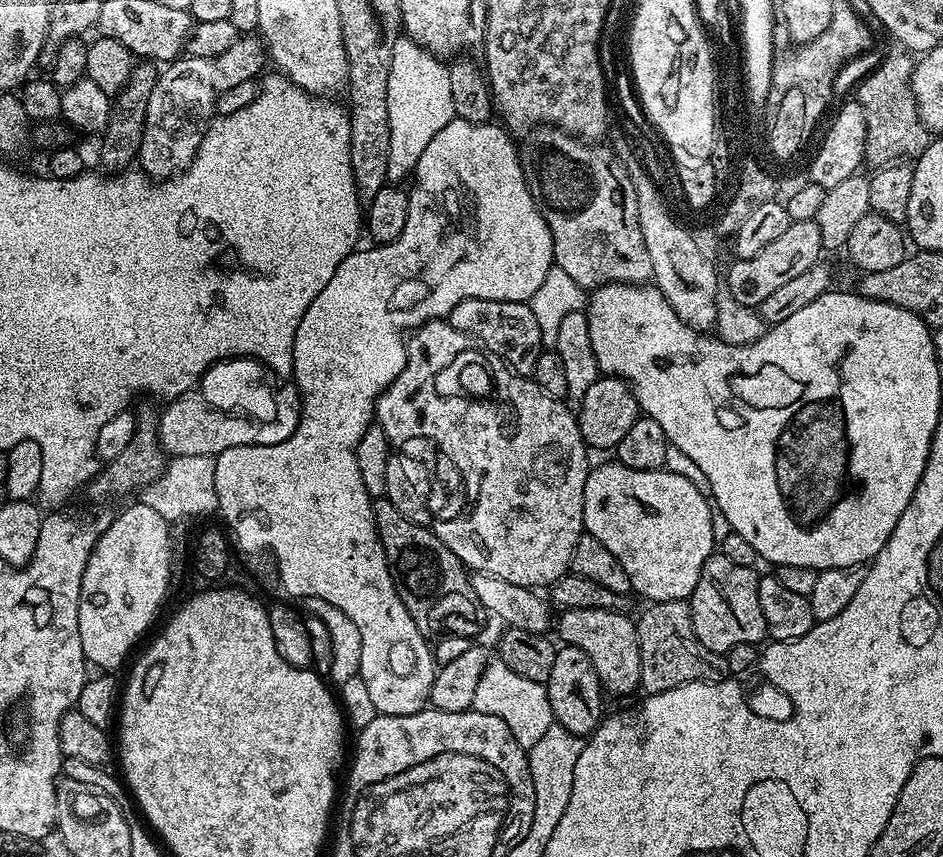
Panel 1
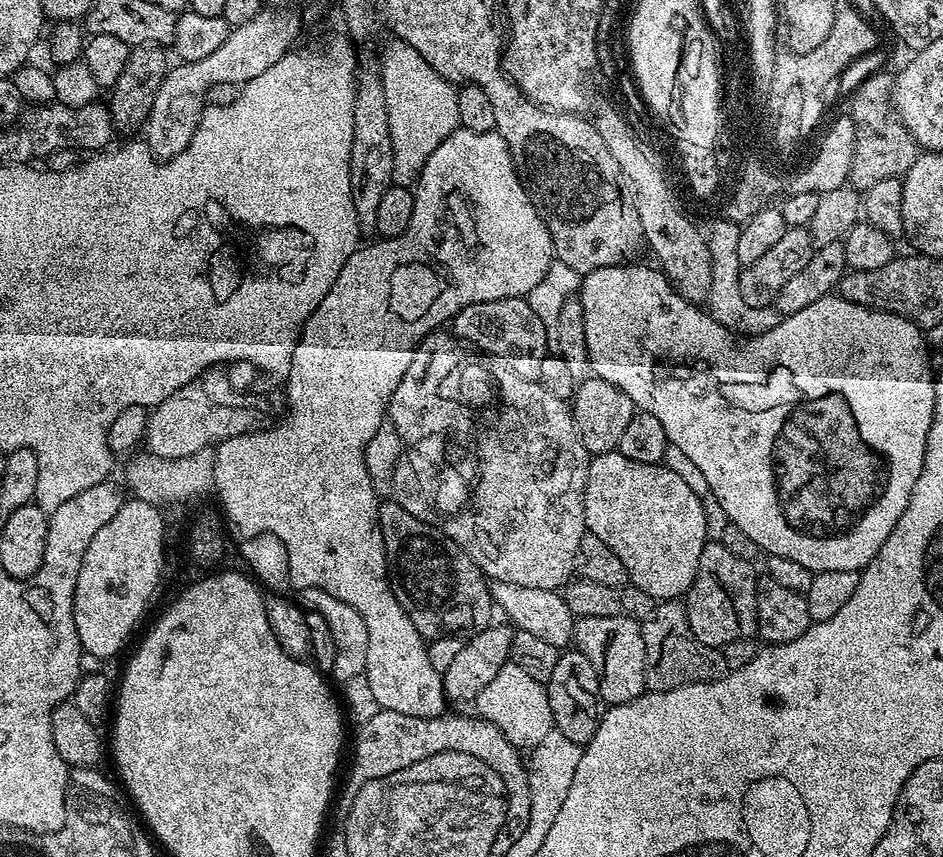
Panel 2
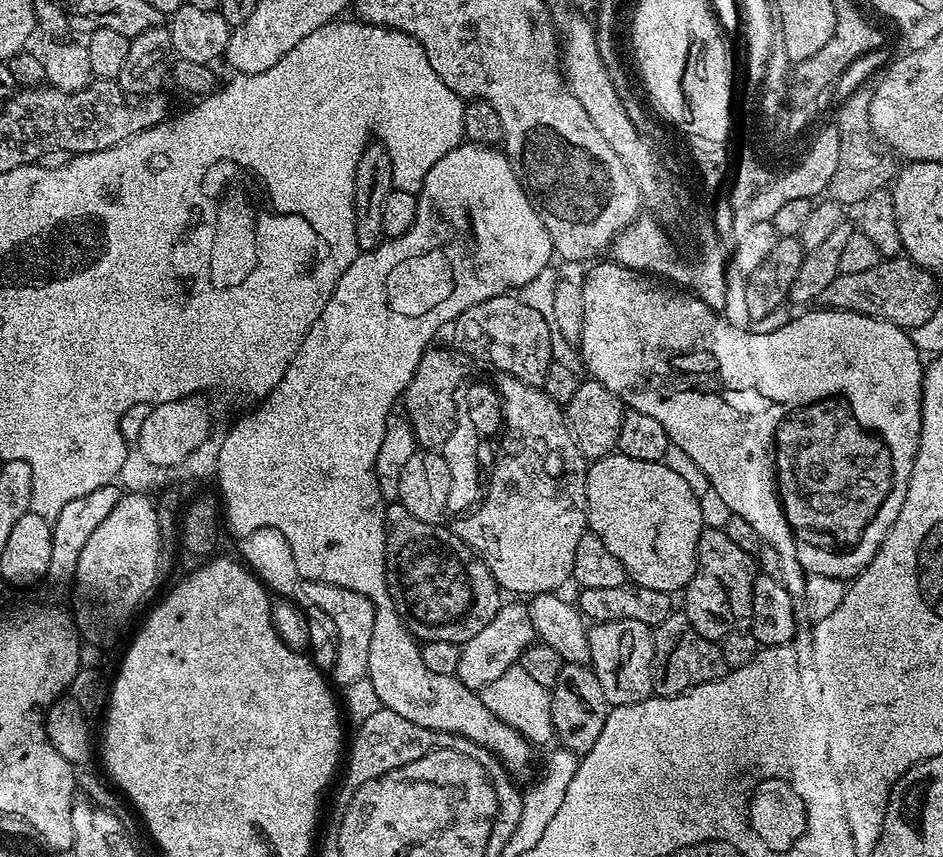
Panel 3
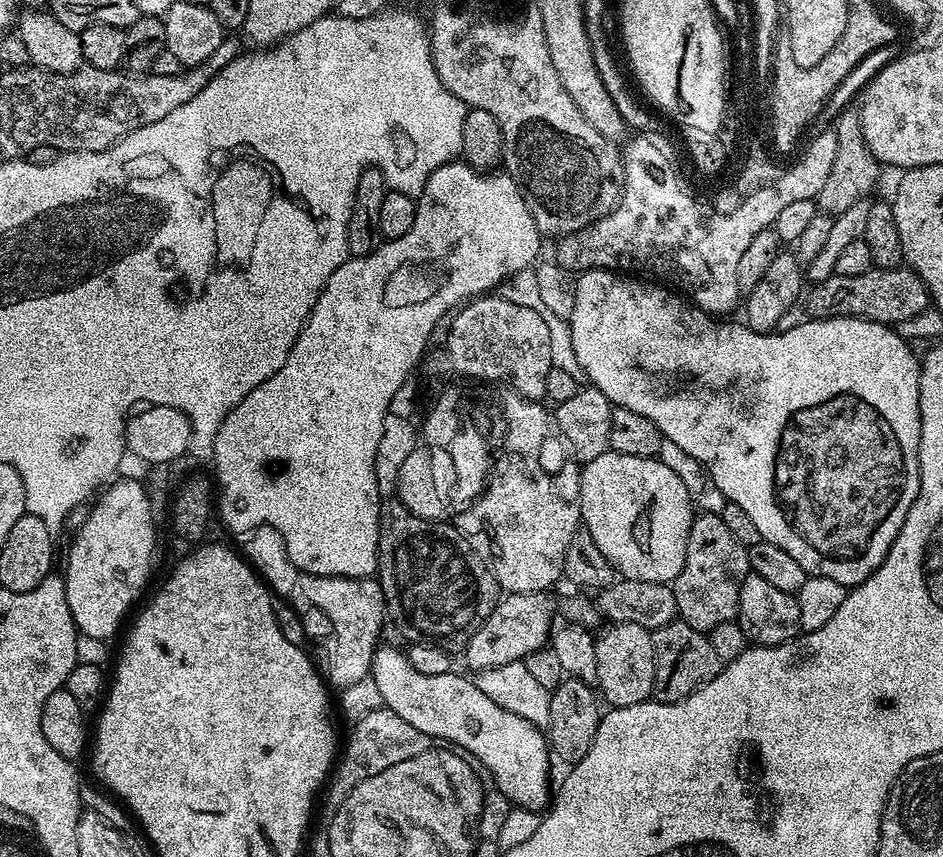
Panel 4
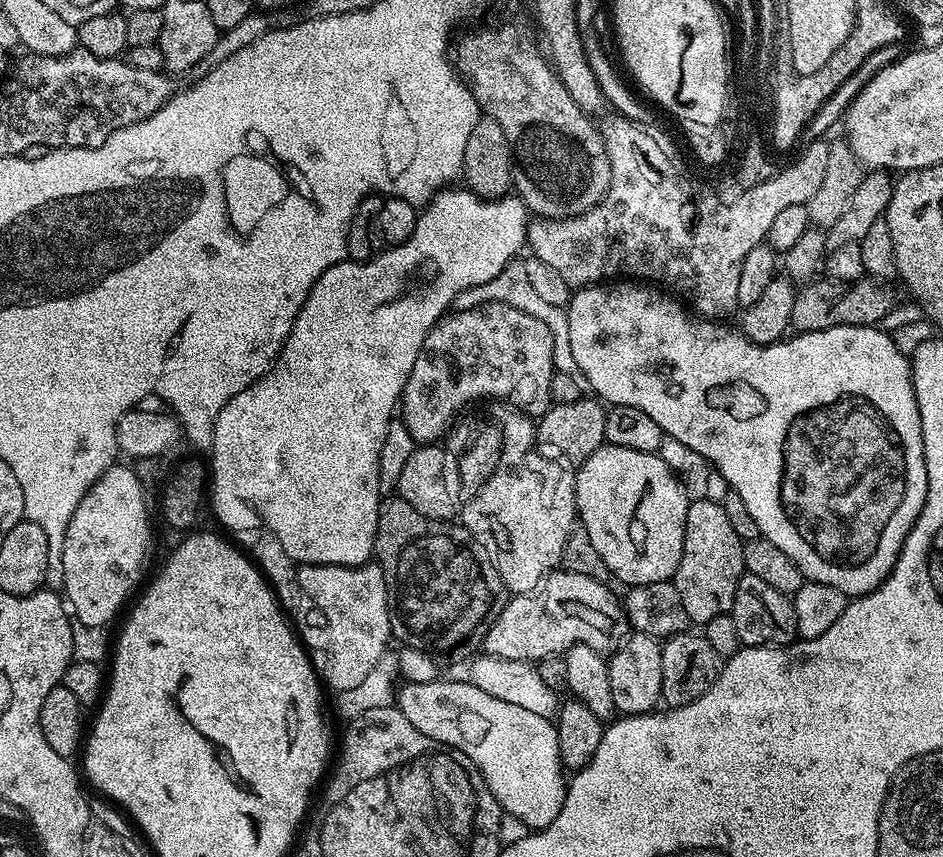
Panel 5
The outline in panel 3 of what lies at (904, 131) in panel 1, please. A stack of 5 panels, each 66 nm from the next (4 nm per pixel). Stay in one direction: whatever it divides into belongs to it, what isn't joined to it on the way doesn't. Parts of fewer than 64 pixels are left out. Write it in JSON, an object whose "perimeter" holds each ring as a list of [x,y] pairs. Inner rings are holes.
{"perimeter":[[[861,86],[840,104],[842,105],[840,113],[834,120],[835,127],[840,130],[840,158],[838,170],[830,185],[830,196],[841,206],[863,204],[864,199],[870,194],[874,194],[874,190],[888,188],[898,175],[897,157],[889,151],[884,141],[876,135],[875,129],[872,128],[871,102],[872,92],[867,87]]]}

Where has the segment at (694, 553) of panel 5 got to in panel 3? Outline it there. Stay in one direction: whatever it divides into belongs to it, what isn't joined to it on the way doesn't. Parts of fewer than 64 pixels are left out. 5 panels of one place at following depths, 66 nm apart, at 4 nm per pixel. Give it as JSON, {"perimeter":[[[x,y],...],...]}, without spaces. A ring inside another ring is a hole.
{"perimeter":[[[705,527],[696,547],[696,569],[682,590],[682,611],[690,626],[694,626],[702,638],[713,642],[723,640],[731,632],[747,629],[752,619],[750,598],[756,577],[754,560],[749,552],[734,546],[723,527]]]}

